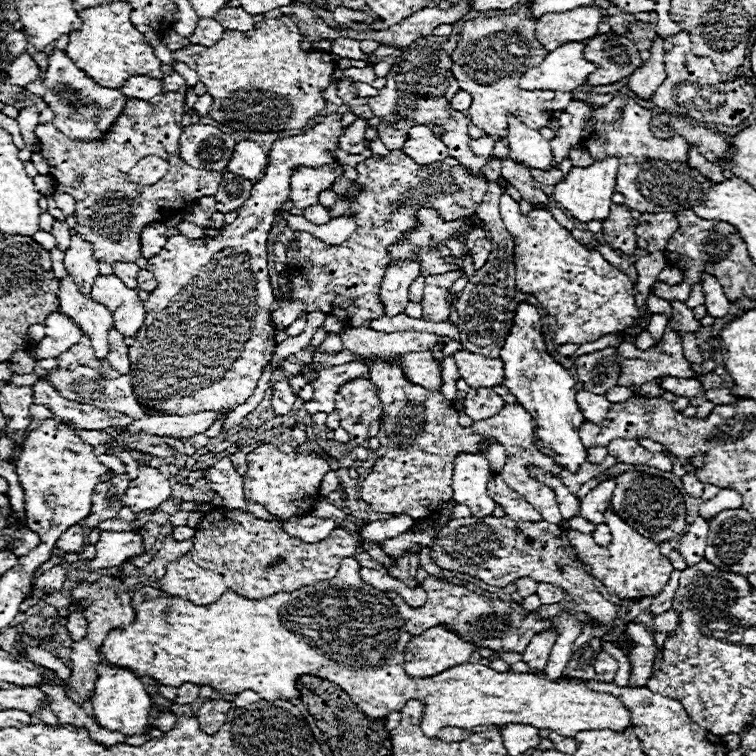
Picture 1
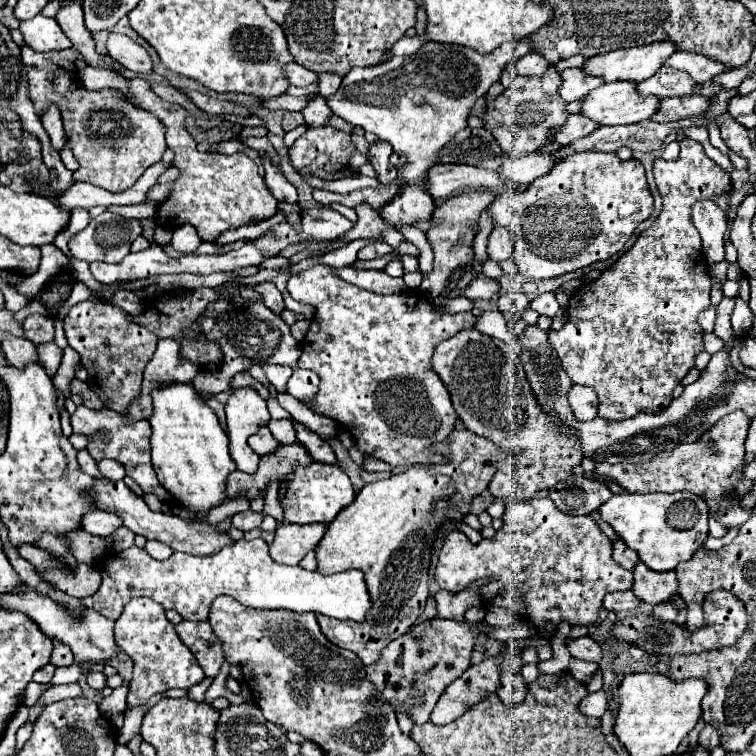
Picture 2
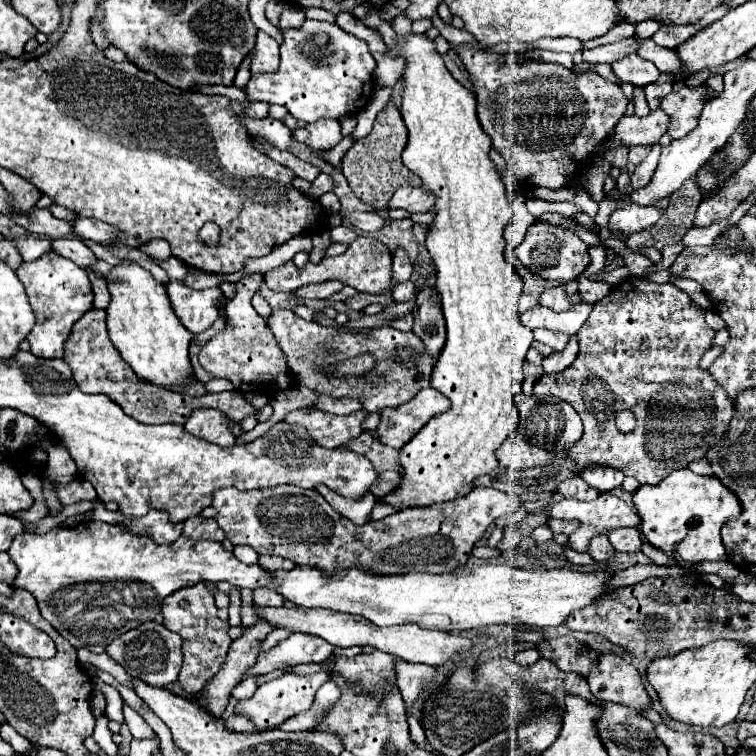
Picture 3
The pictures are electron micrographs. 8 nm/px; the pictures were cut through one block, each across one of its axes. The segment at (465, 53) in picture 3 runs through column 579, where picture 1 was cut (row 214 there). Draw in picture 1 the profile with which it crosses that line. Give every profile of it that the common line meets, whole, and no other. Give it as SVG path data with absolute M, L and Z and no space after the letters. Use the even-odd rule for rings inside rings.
M164 92L160 96L154 96L152 100L128 100L128 108L124 110L124 116L120 116L120 124L116 124L116 128L112 128L102 140L96 140L96 142L70 140L52 122L36 126L36 136L40 140L40 154L50 164L50 176L56 182L56 190L68 192L76 200L74 230L76 234L80 234L80 238L94 244L94 256L98 262L106 262L106 264L136 262L142 256L140 234L148 224L164 222L166 218L170 218L166 216L166 212L182 210L198 202L200 198L214 196L218 192L222 182L222 172L198 170L188 166L180 158L178 148L180 148L180 134L182 134L180 120L184 116L184 100L186 100L186 94L164 94ZM144 156L160 156L170 164L166 176L152 186L132 184L128 180L130 168Z

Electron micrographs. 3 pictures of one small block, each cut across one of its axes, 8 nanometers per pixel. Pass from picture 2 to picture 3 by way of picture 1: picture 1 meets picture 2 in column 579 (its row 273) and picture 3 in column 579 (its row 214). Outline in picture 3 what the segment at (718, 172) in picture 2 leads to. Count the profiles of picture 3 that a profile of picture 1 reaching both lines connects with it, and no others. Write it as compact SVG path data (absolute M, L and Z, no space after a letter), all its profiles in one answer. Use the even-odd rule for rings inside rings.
M628 276L628 280L612 286L612 292L608 296L604 296L604 300L600 300L600 302L594 304L588 320L584 322L584 326L576 334L578 340L580 340L580 354L574 360L574 364L570 364L564 372L556 372L556 376L546 376L544 374L534 384L534 394L536 396L544 396L544 394L558 396L558 398L566 400L568 404L572 404L574 410L580 414L580 418L584 422L584 436L568 452L568 456L576 460L576 474L580 470L584 470L586 466L590 466L590 464L594 464L594 466L600 464L600 466L612 466L612 468L618 468L618 470L624 468L624 474L626 476L634 476L640 484L656 484L662 478L666 478L670 472L674 472L678 468L686 468L692 460L702 458L712 446L716 446L724 438L724 432L726 432L726 428L728 428L728 424L730 424L730 420L734 416L734 404L728 400L728 394L724 392L724 388L720 388L720 384L716 384L716 380L712 378L712 374L698 368L698 362L700 362L702 354L710 348L712 338L714 338L714 330L704 320L704 310L698 308L698 306L694 306L692 300L690 300L690 296L686 292L678 290L672 284L654 284L654 282L648 282L648 280L630 280L630 278L638 278L638 276ZM618 410L632 410L634 412L634 416L636 416L636 428L634 428L634 432L622 434L622 432L616 430L614 418L616 418Z

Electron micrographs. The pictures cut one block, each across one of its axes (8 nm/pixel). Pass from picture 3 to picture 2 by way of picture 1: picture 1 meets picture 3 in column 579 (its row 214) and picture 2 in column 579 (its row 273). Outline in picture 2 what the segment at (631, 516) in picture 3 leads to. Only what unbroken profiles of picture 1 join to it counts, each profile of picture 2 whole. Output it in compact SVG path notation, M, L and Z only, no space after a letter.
M532 498L532 500L518 500L506 504L504 526L502 530L490 538L472 544L462 532L454 530L446 536L446 542L440 552L440 560L436 566L436 582L440 588L458 592L474 580L490 578L482 586L484 604L496 604L508 608L512 614L518 614L540 626L546 620L558 624L560 620L568 620L570 624L592 624L598 618L602 608L602 598L608 592L628 590L634 582L632 572L622 568L612 558L612 540L598 528L592 516L568 516L554 508L550 498Z

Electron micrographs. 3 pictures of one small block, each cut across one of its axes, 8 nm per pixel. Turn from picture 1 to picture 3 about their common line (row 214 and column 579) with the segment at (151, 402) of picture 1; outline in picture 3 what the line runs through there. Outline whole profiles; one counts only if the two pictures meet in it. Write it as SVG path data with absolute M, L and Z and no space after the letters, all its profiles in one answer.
M534 222L528 228L524 242L516 248L516 256L534 274L540 274L542 278L550 278L550 280L564 280L564 282L576 280L590 266L588 246L572 230L544 224L544 222Z

